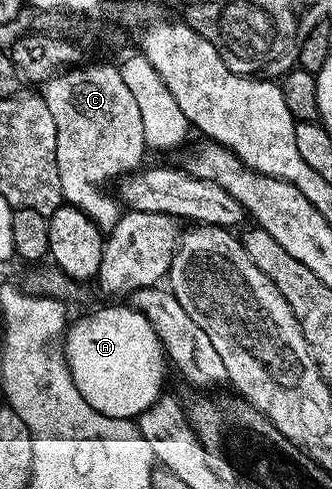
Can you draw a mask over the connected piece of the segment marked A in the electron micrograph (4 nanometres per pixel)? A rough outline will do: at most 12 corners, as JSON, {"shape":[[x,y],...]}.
{"shape":[[131,306],[69,323],[81,400],[138,418],[165,391],[164,347]]}

